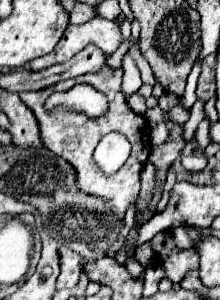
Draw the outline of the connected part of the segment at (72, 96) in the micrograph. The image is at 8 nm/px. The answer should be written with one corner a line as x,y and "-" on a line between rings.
74,85
70,91
54,93
54,97
46,101
46,109
54,109
58,105
64,105
66,109
72,109
72,111
86,113
88,117
100,117
106,113
108,103
106,103
106,97
98,93
94,87

